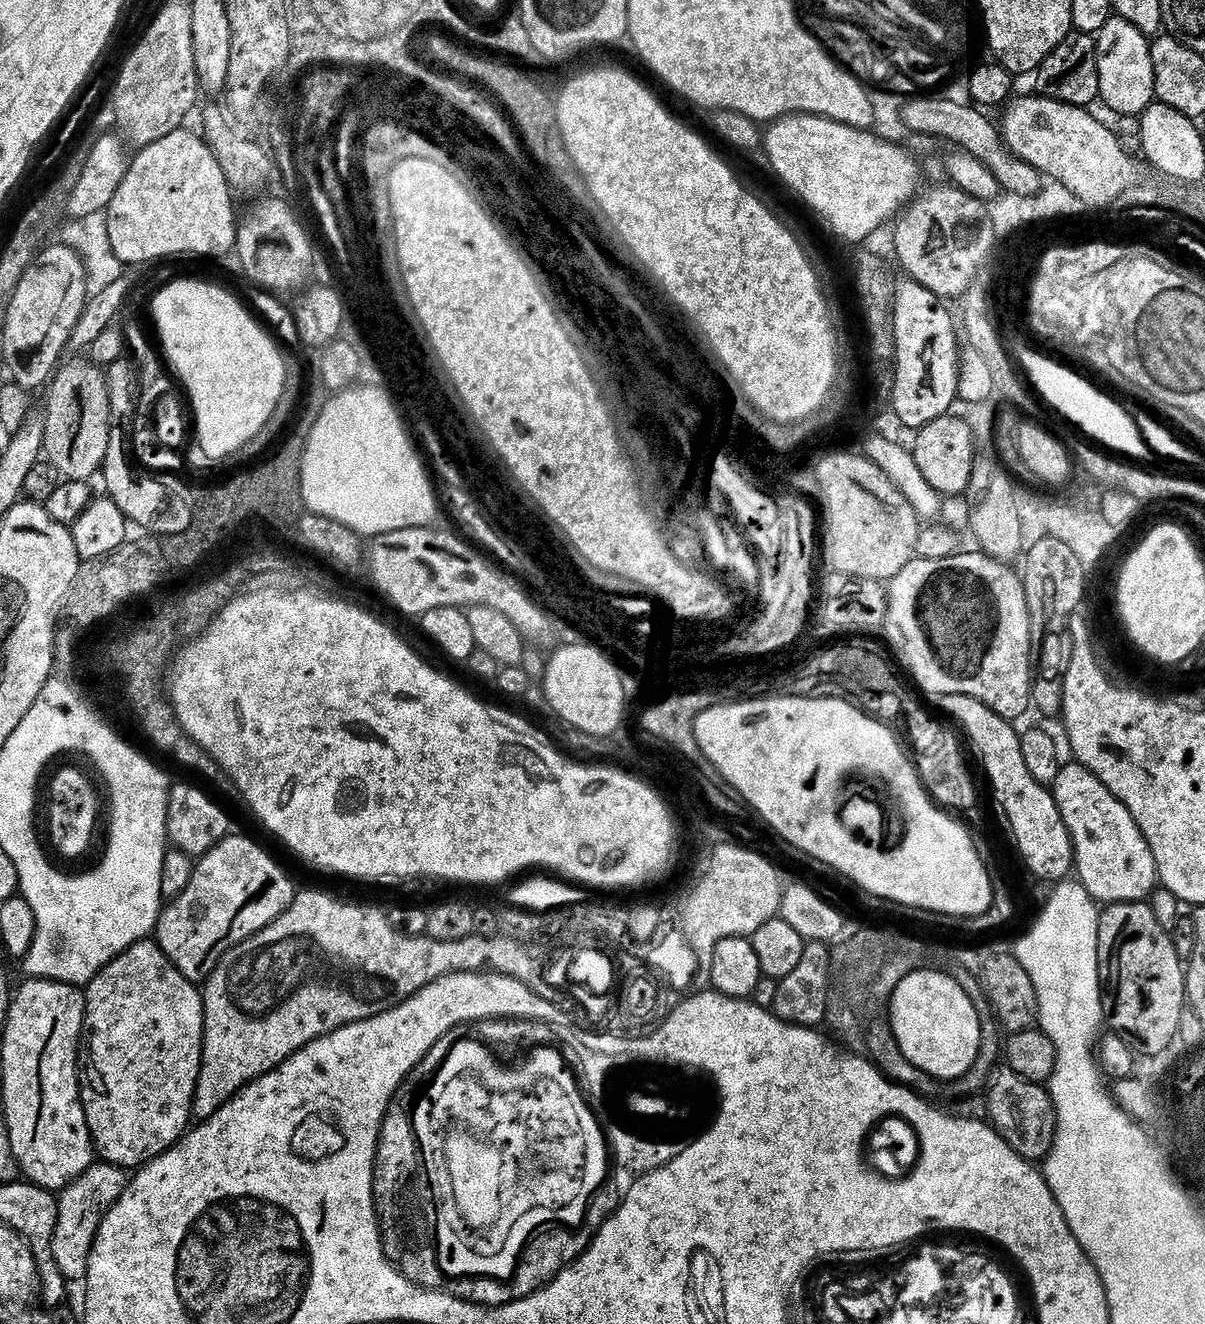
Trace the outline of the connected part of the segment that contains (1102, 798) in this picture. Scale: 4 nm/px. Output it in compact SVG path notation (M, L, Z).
M1075 762L1065 763L1054 776L1056 785L1051 785L1052 797L1056 799L1064 825L1072 835L1072 843L1085 852L1088 864L1100 868L1084 868L1078 881L1096 902L1105 905L1127 901L1128 892L1140 892L1144 884L1157 879L1156 863L1140 828L1134 822L1130 810L1090 770Z

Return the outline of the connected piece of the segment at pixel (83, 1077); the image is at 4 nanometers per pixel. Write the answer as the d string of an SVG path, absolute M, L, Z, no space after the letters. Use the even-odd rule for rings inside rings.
M151 939L139 940L119 953L100 969L86 985L84 997L84 1033L82 1036L82 1063L79 1065L80 1101L86 1114L88 1129L92 1135L92 1147L101 1161L120 1152L120 1108L128 1108L132 1100L142 1100L144 1076L146 1084L156 1096L193 1096L200 1077L200 1056L204 1052L204 997L201 989L187 980L166 958L159 944ZM132 1040L132 1044L144 1044L136 1052L136 1068L124 1068L120 1060L120 1044Z

